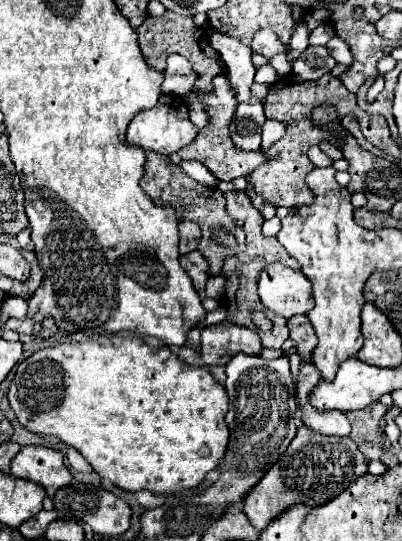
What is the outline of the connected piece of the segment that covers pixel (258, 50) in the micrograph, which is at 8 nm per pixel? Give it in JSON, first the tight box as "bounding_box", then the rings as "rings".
{"bounding_box":[251,28,289,58],"rings":[[[263,28],[263,30],[257,30],[253,34],[253,40],[251,40],[251,50],[255,54],[263,54],[267,58],[273,58],[275,54],[279,52],[289,52],[289,46],[281,44],[281,40],[275,36],[275,32],[271,32],[269,28]]]}

